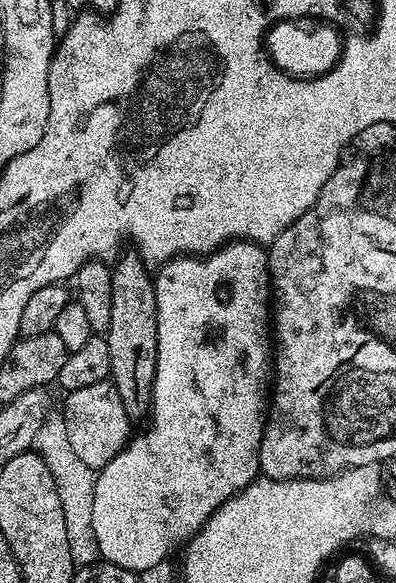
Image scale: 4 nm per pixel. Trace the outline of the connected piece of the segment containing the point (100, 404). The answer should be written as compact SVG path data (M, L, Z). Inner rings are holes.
M103 380L94 382L94 386L86 386L83 390L67 393L63 398L65 400L62 415L66 424L66 438L70 440L71 449L79 458L82 458L82 462L86 462L86 466L93 470L105 468L110 458L119 454L130 439L130 431L128 432L130 421L120 401L118 390L108 380Z

